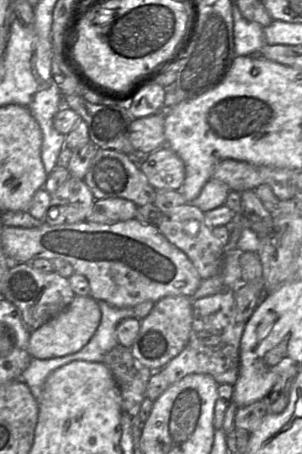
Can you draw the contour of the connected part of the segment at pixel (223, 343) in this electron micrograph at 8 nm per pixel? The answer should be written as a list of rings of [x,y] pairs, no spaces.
[[[225,287],[217,294],[192,301],[193,321],[188,343],[160,369],[169,385],[189,374],[209,374],[219,385],[235,385],[239,376],[240,344],[246,321],[237,313],[234,294],[234,290]]]

